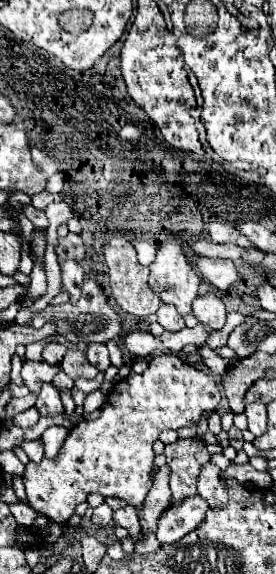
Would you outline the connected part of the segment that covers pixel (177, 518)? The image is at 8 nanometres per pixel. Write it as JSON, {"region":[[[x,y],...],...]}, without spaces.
{"region":[[[200,496],[186,498],[180,506],[170,508],[158,520],[158,530],[156,530],[158,542],[170,544],[184,538],[204,520],[206,510],[208,510],[208,504]]]}

